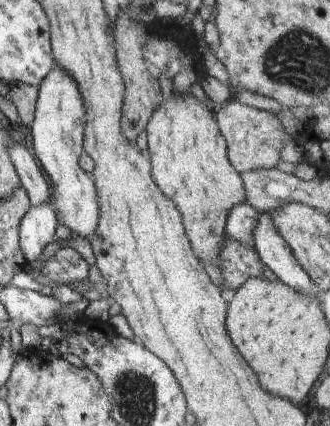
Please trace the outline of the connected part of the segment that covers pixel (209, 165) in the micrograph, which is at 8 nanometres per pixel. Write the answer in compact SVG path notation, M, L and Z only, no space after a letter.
M174 93L157 107L146 124L153 182L178 208L194 255L205 265L220 266L230 210L248 201L242 176L228 157L215 114L193 95Z

